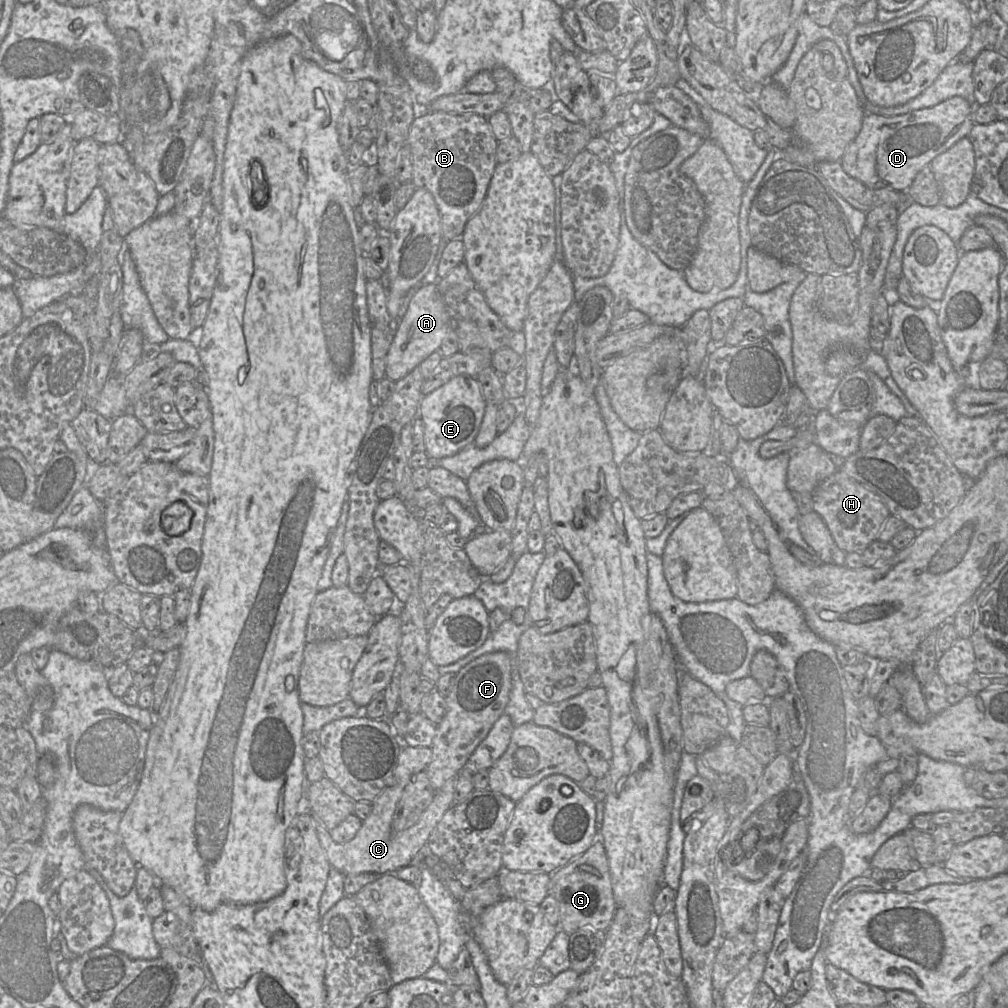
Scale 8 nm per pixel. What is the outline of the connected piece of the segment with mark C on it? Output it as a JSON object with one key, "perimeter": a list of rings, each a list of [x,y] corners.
{"perimeter":[[[402,747],[397,766],[393,772],[393,777],[388,778],[387,786],[372,802],[370,815],[363,820],[361,828],[349,842],[336,843],[332,839],[330,831],[326,829],[320,818],[316,814],[311,814],[318,838],[325,850],[331,867],[337,869],[344,875],[357,875],[364,872],[383,875],[389,872],[395,872],[410,864],[424,865],[424,855],[422,853],[426,849],[431,832],[442,819],[445,812],[452,806],[457,776],[447,780],[443,786],[436,791],[433,801],[423,812],[415,825],[403,832],[393,834],[392,821],[397,803],[402,796],[405,786],[409,783],[414,774],[425,771],[431,760],[431,747]]]}

